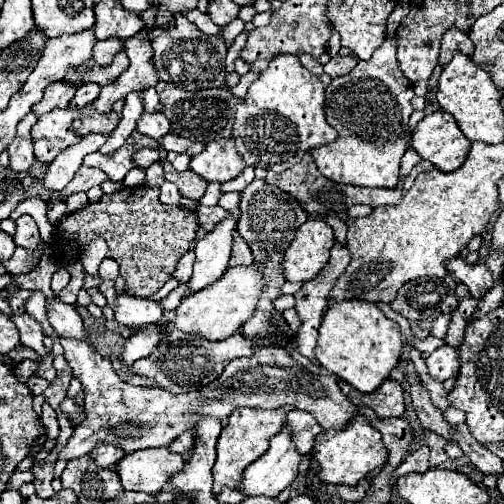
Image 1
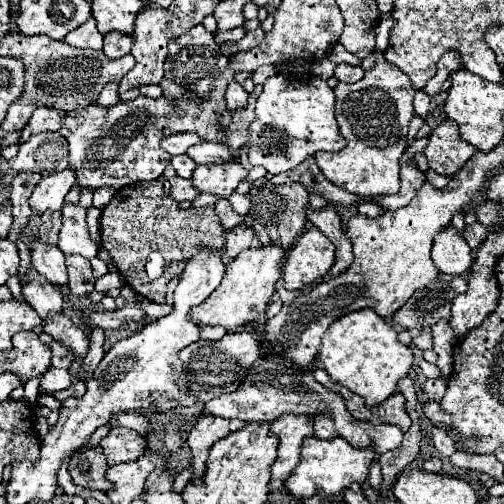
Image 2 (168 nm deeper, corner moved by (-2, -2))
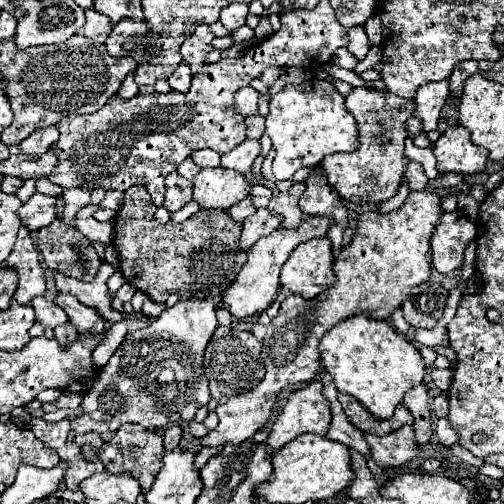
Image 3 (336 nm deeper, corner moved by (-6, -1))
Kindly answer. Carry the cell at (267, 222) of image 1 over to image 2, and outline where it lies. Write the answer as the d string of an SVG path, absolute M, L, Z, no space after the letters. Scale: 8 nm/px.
M261 178L261 180L253 182L249 196L251 196L253 208L245 216L245 220L247 220L247 224L251 224L255 228L255 234L259 236L261 244L281 242L283 246L289 246L301 236L301 230L305 228L305 222L307 222L305 208L309 204L309 192L303 188L303 184L287 182L287 184L275 186L267 178Z

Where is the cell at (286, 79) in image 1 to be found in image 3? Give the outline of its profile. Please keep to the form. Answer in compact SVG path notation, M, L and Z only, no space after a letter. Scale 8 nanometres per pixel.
M311 79L301 85L285 85L283 91L271 97L269 115L265 119L265 135L275 149L273 175L275 179L291 179L305 165L319 165L325 155L349 153L357 149L357 125L345 107L343 95L333 83Z

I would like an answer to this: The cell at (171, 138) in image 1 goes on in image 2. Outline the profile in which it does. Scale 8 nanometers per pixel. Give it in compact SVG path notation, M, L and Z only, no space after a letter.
M201 142L199 146L191 148L187 156L195 160L195 164L223 164L235 160L237 150L231 150L229 146L219 142Z

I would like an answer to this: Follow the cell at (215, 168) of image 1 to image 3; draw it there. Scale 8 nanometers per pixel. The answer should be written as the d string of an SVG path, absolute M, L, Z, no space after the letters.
M205 167L193 179L193 199L203 209L229 209L249 195L247 177L225 167Z

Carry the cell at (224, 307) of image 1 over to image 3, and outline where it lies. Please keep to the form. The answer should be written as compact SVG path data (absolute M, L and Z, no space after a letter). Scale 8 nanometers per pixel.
M309 217L297 229L275 229L271 235L259 239L247 251L245 265L241 267L235 281L229 285L229 289L225 289L225 293L221 297L221 301L229 309L229 313L235 319L247 319L247 317L253 317L257 313L263 313L273 303L273 299L277 297L279 271L281 271L283 263L289 259L289 255L293 253L293 249L303 241L309 241L315 237L325 237L331 223L333 221L329 217Z

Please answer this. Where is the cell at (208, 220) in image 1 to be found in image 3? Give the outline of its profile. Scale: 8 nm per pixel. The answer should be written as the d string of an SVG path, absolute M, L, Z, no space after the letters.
M247 197L247 199L243 199L243 201L239 201L237 205L233 205L233 207L227 209L227 213L229 213L237 223L243 223L243 221L245 221L247 217L251 217L255 211L257 211L257 209L253 207L251 197Z

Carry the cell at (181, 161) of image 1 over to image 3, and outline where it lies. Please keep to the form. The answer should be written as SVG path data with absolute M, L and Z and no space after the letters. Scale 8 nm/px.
M185 159L181 165L179 165L179 169L177 169L177 173L181 173L185 179L189 179L189 181L193 181L195 179L195 175L199 173L199 167L191 161L191 159Z

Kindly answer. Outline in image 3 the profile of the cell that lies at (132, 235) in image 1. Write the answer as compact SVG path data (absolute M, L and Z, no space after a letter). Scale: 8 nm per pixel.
M131 187L125 191L123 205L115 215L113 223L113 247L119 253L119 265L121 273L127 279L127 283L145 295L149 295L157 303L165 303L171 293L181 293L183 297L221 297L221 291L225 291L233 279L229 279L229 253L239 251L239 235L241 235L241 223L233 221L227 211L223 209L199 209L193 217L189 217L183 223L169 221L167 225L161 225L155 219L155 203L151 203L151 197L147 195L145 187Z

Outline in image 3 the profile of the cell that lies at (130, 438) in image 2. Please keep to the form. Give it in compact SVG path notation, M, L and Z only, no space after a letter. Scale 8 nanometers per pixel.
M123 425L119 431L115 431L115 437L101 447L101 459L105 463L105 469L111 473L123 473L129 471L139 483L141 489L147 491L161 467L163 457L163 437L151 429L139 427L139 425Z

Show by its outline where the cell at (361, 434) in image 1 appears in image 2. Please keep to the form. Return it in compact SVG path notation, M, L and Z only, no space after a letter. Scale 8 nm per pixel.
M307 436L301 446L301 460L293 474L285 480L287 494L303 500L309 496L333 496L349 488L353 482L363 484L369 474L369 464L375 460L375 452L351 448L343 438L319 440L315 436Z

